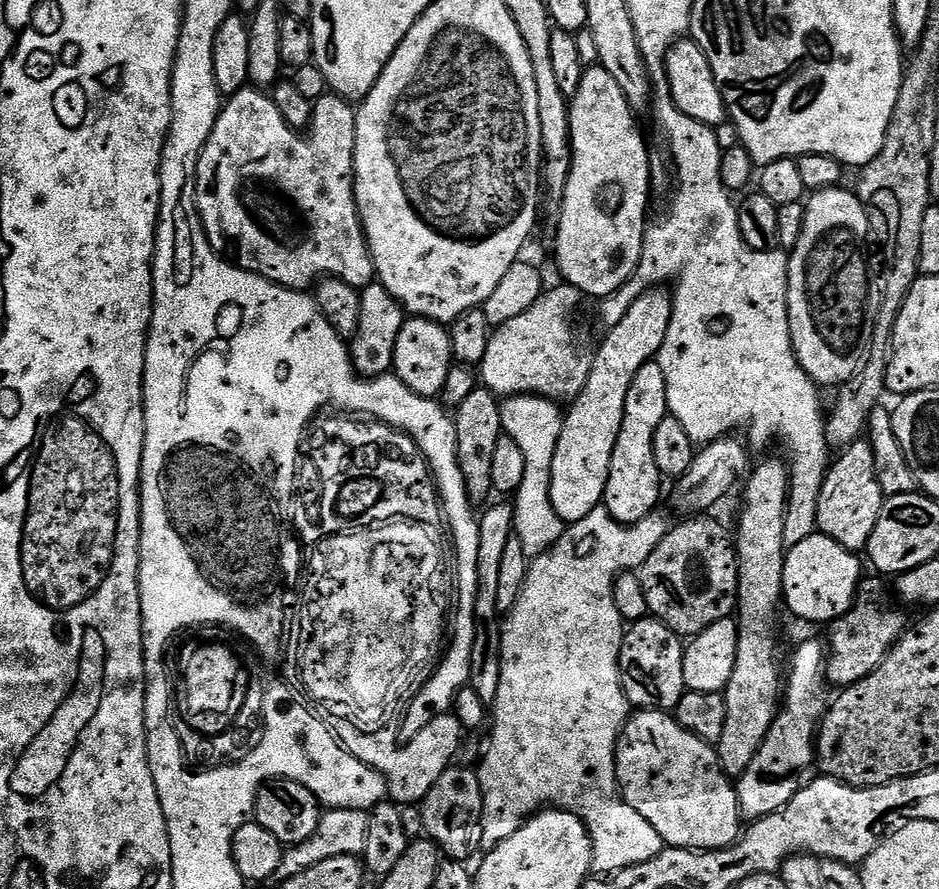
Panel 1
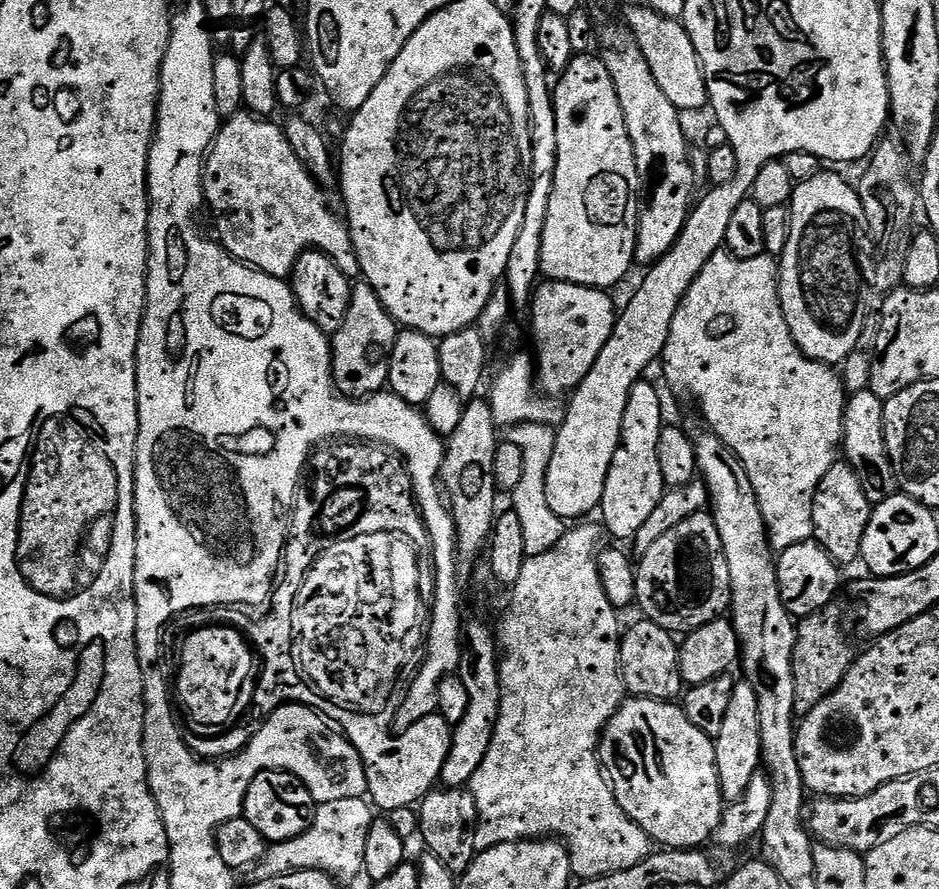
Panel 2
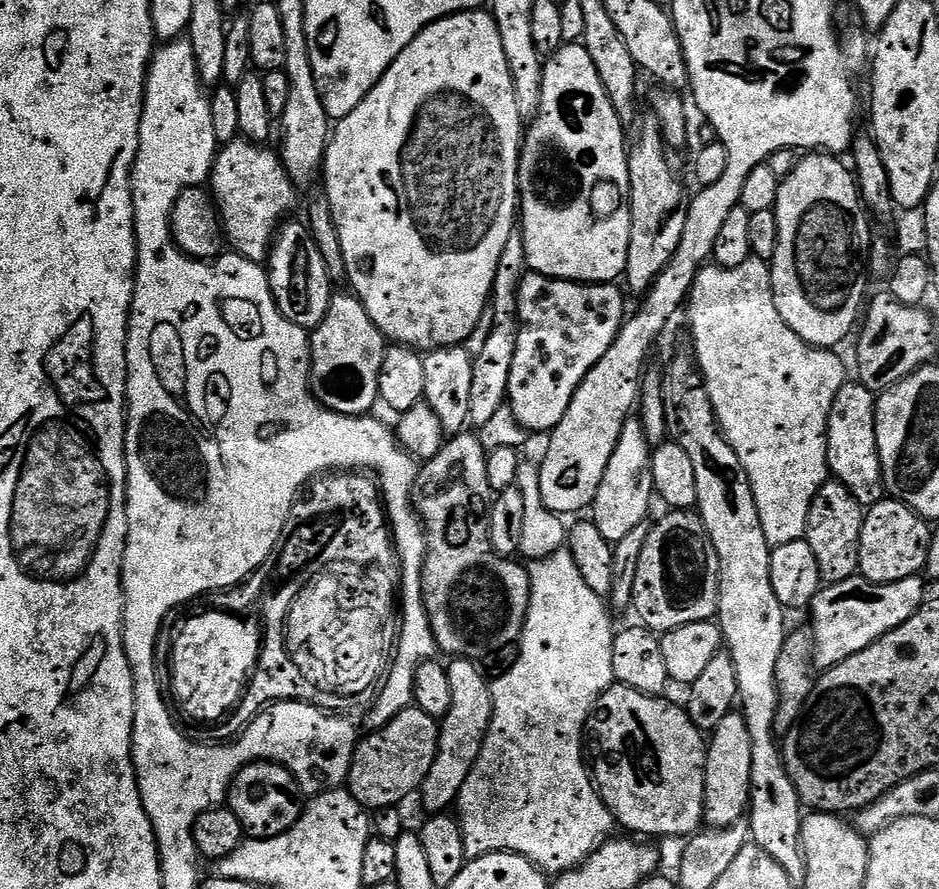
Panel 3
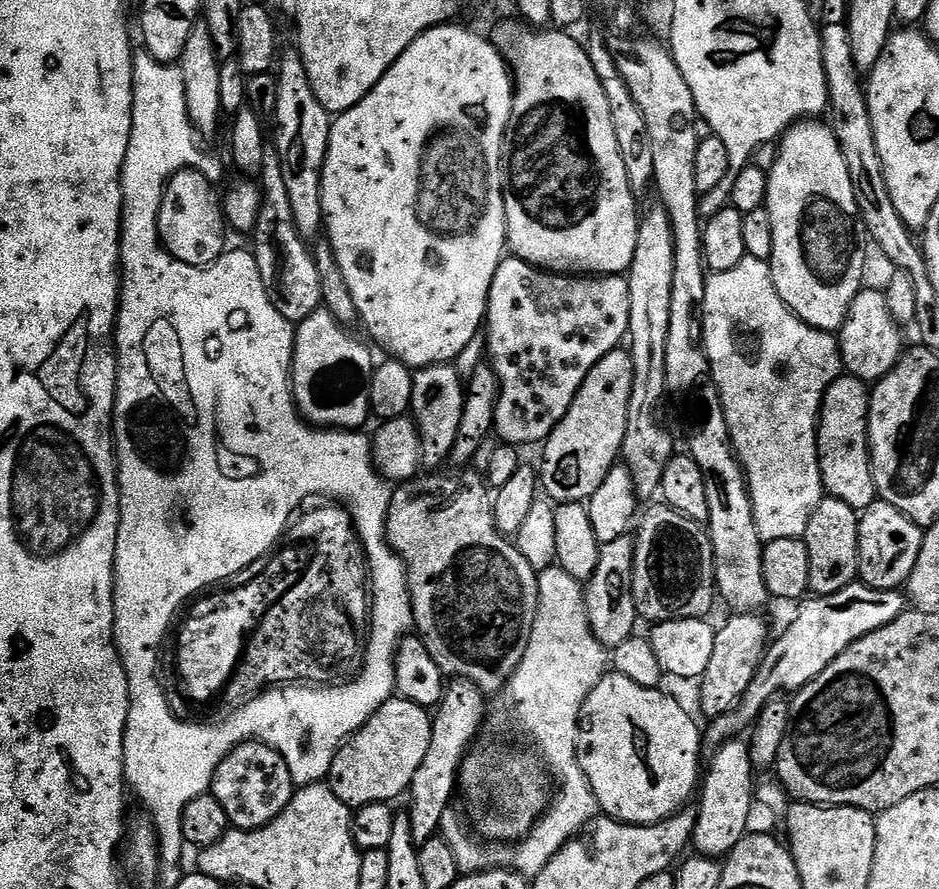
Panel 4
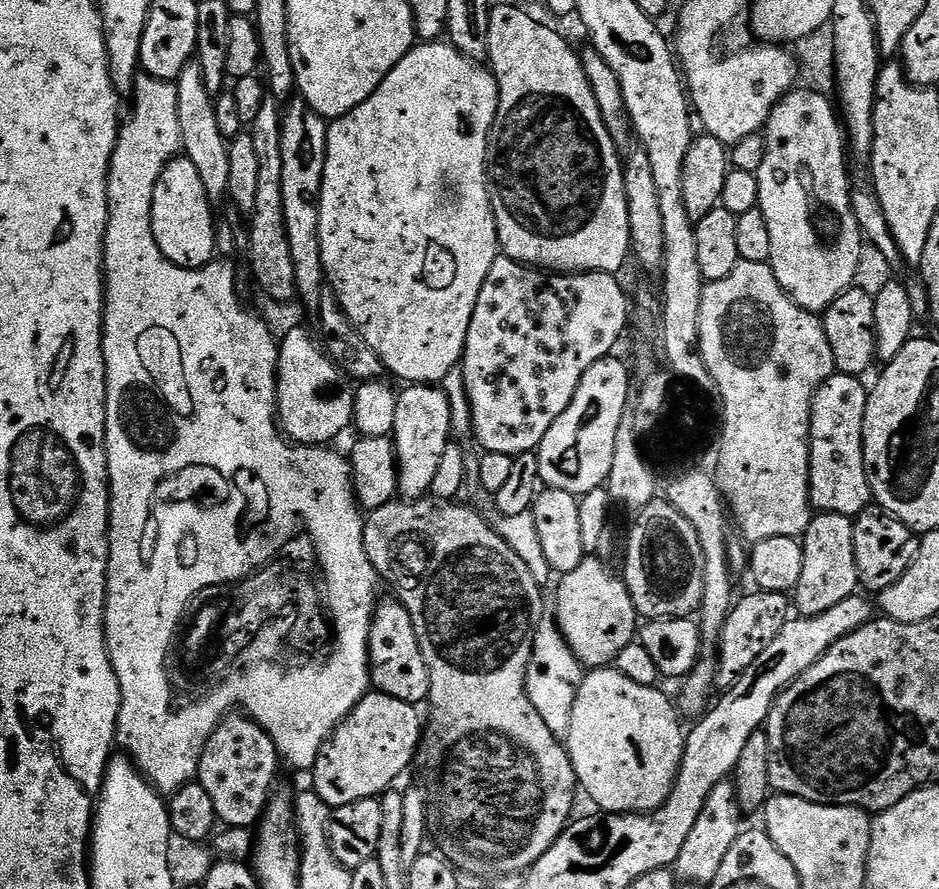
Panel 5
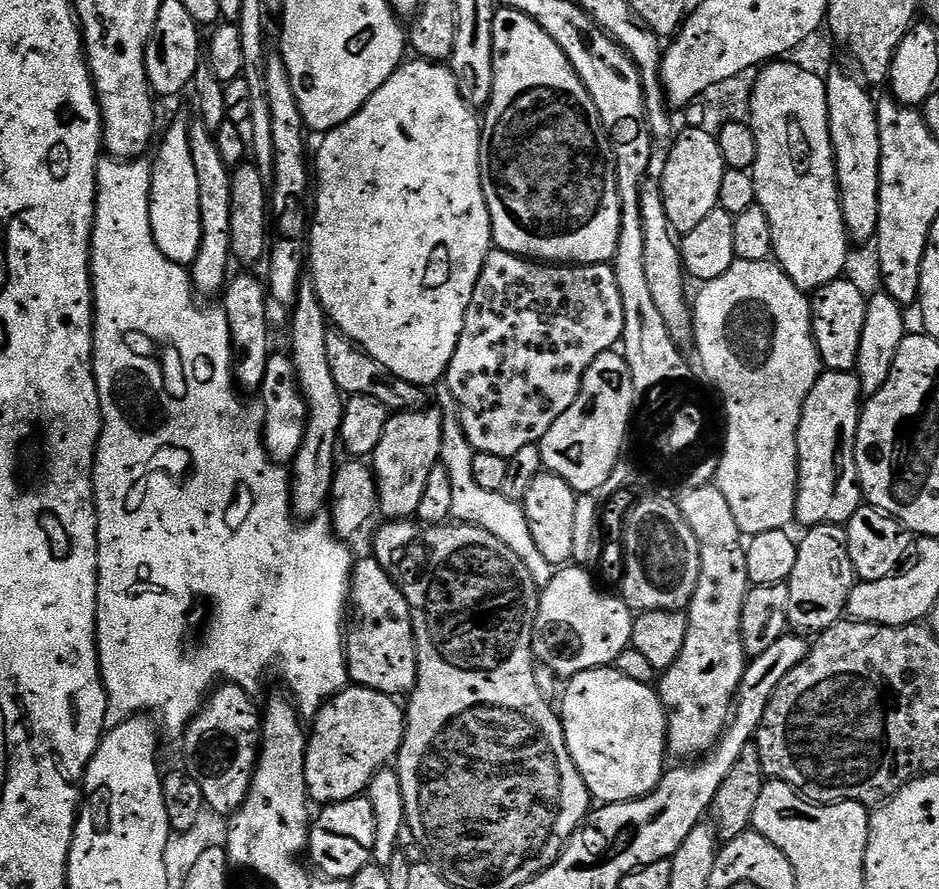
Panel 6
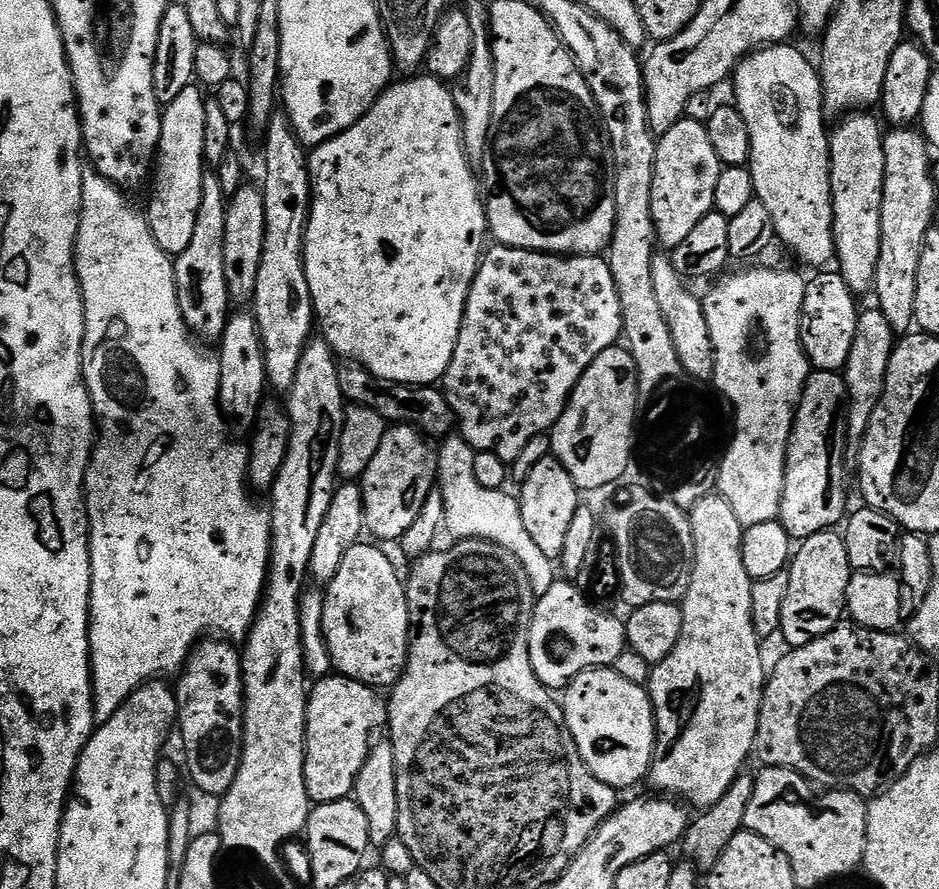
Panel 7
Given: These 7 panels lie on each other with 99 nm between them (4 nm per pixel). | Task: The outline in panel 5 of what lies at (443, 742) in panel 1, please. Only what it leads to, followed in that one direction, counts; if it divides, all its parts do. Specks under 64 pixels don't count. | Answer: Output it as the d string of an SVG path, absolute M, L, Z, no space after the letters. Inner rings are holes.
M372 690L367 696L363 696L348 717L337 724L328 741L320 747L316 765L310 770L311 787L320 796L321 805L328 807L329 804L329 809L335 810L350 802L383 797L395 785L392 783L411 766L412 760L414 764L417 759L422 739L422 716L420 720L416 712L419 712L417 705L390 698L390 694L385 692Z

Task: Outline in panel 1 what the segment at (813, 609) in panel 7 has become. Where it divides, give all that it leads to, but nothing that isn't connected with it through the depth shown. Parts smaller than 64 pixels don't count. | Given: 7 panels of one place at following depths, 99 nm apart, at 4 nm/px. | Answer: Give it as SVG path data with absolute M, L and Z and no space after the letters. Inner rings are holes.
M867 439L855 440L837 456L840 457L831 461L818 494L816 526L822 535L834 538L838 546L860 554L867 549L870 534L874 534L874 526L878 523L878 514L882 514L886 497L882 486L878 486L874 450Z

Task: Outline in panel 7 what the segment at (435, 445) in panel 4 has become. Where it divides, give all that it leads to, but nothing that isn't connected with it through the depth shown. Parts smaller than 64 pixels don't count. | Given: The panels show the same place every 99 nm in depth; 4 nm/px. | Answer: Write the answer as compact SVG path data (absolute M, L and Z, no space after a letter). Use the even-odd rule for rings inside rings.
M411 424L389 427L378 454L374 454L374 462L364 471L364 527L377 536L377 541L400 541L418 514L422 514L422 506L426 506L426 498L436 484L437 453L427 443L431 444L424 433Z

